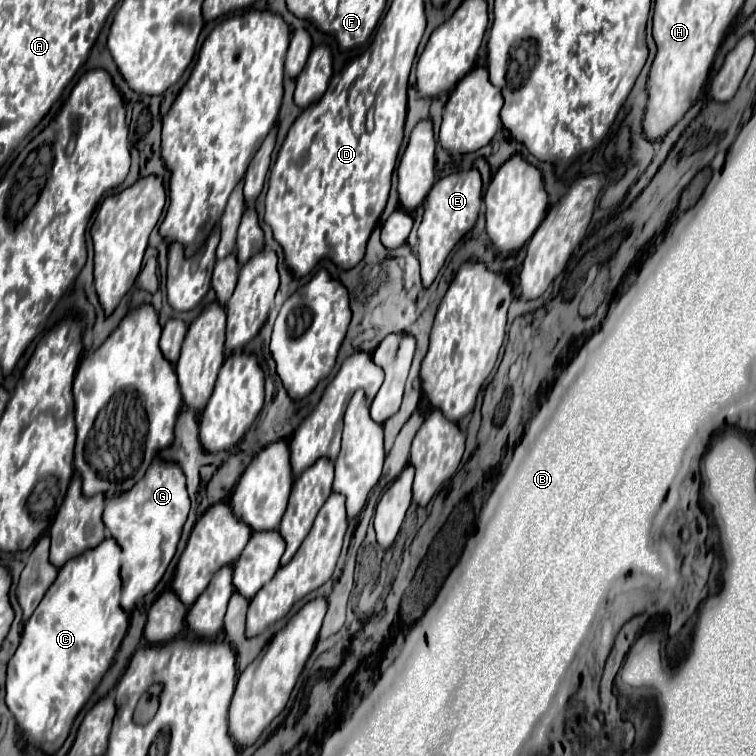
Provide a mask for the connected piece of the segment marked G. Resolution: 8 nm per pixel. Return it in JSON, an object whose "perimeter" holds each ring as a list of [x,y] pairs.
{"perimeter":[[[154,459],[152,467],[148,467],[144,479],[132,487],[132,491],[124,491],[124,495],[118,495],[106,503],[104,509],[104,525],[110,529],[112,537],[122,547],[122,609],[130,611],[138,599],[142,599],[146,593],[150,593],[158,581],[162,579],[168,563],[172,561],[176,553],[176,545],[182,535],[182,527],[186,523],[190,511],[190,499],[186,493],[186,475],[178,463]]]}

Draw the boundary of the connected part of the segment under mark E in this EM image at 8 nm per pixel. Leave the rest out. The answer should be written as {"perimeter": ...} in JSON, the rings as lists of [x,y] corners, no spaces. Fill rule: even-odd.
{"perimeter":[[[468,169],[468,171],[458,171],[452,175],[446,175],[440,181],[436,181],[434,187],[430,189],[430,193],[424,201],[424,217],[418,227],[420,241],[416,247],[424,287],[428,287],[434,281],[434,277],[438,275],[440,267],[444,265],[448,253],[474,227],[478,211],[480,211],[480,197],[482,197],[482,177],[480,177],[478,169]]]}

